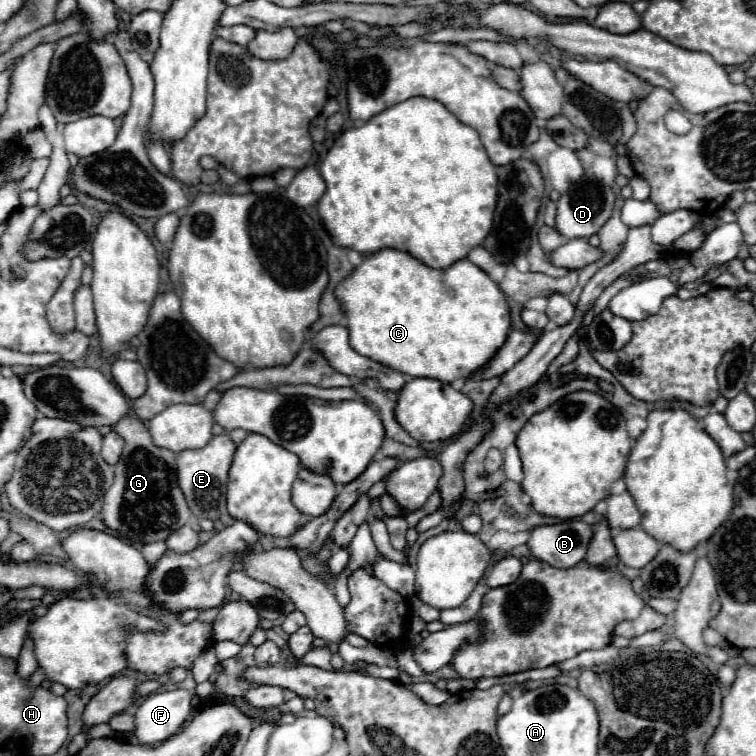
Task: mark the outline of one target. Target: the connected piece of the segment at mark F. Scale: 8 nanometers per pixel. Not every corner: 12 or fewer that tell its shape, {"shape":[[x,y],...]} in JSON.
{"shape":[[187,689],[151,693],[135,713],[135,735],[155,745],[191,715]]}

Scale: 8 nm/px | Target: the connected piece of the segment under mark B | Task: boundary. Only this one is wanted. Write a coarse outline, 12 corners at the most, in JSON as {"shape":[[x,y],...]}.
{"shape":[[593,525],[531,527],[535,559],[567,569],[585,559]]}

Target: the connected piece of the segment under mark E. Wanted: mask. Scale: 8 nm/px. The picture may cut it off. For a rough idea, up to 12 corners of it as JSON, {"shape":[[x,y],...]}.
{"shape":[[229,433],[177,455],[179,487],[201,519],[225,513],[237,445]]}

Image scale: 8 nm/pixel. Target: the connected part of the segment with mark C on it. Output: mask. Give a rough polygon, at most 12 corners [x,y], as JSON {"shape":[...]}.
{"shape":[[379,249],[333,293],[351,347],[467,379],[511,329],[469,259]]}

